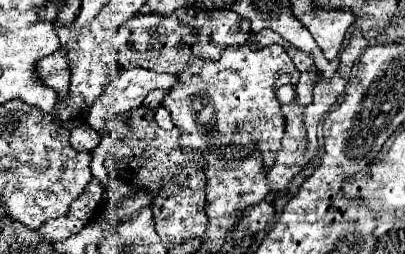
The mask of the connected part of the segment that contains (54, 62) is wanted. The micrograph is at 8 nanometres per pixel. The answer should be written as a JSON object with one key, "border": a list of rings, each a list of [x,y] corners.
{"border":[[[58,49],[54,55],[48,55],[38,61],[38,71],[44,75],[44,85],[56,89],[58,95],[68,95],[70,87],[70,71],[68,71],[68,59],[62,49]]]}

